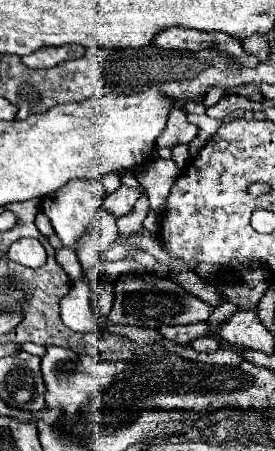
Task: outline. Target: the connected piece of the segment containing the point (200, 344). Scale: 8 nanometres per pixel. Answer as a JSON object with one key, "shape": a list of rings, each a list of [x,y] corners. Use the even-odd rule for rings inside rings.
{"shape":[[[200,337],[192,343],[192,347],[196,351],[206,351],[206,353],[214,353],[218,349],[218,341],[216,339],[210,339],[210,337]]]}

